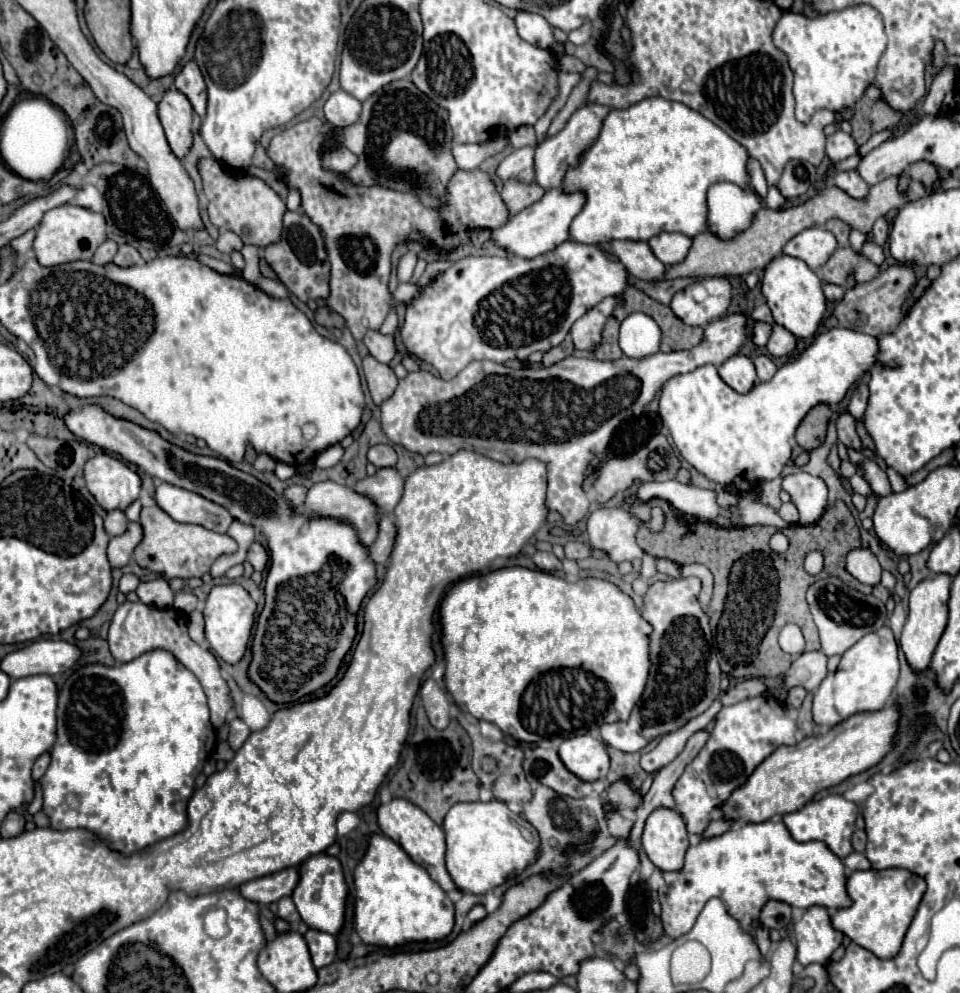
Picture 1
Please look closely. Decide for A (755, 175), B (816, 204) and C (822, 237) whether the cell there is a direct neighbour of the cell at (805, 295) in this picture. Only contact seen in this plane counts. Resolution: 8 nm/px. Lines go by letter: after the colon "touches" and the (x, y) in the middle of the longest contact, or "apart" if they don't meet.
A: apart
B: touches (769, 262)
C: touches (802, 260)

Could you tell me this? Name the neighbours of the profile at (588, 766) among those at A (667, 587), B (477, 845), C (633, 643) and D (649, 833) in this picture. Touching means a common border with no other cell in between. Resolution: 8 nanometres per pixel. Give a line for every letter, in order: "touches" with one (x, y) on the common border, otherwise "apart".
A: touches (603, 740)
B: apart
C: touches (576, 735)
D: apart

